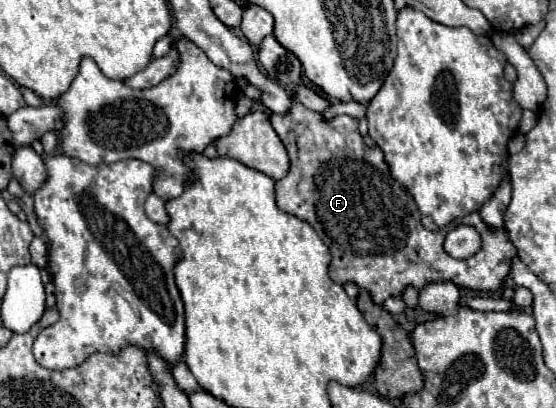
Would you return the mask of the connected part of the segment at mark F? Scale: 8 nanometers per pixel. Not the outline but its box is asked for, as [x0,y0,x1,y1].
[269,97,517,305]

